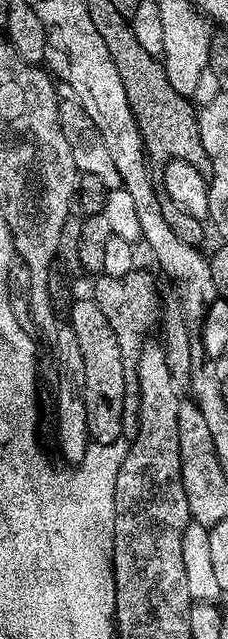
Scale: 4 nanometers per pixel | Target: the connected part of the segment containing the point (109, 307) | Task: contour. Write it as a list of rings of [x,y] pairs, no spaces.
[[[134,270],[126,276],[98,275],[93,284],[91,299],[103,310],[107,322],[111,322],[111,330],[115,330],[115,339],[119,341],[119,350],[123,354],[125,369],[123,378],[126,389],[133,390],[128,393],[127,404],[130,409],[136,410],[141,407],[141,394],[136,391],[139,386],[139,374],[137,373],[137,359],[141,353],[141,347],[147,343],[149,331],[157,320],[157,311],[161,304],[157,301],[157,284],[149,272]]]

